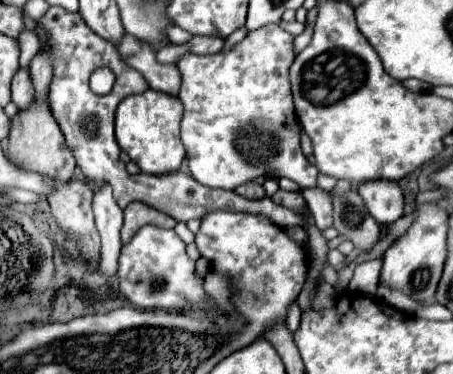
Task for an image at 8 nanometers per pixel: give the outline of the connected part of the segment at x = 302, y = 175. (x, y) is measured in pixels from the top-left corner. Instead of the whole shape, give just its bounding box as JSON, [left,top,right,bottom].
[177,24,317,190]

